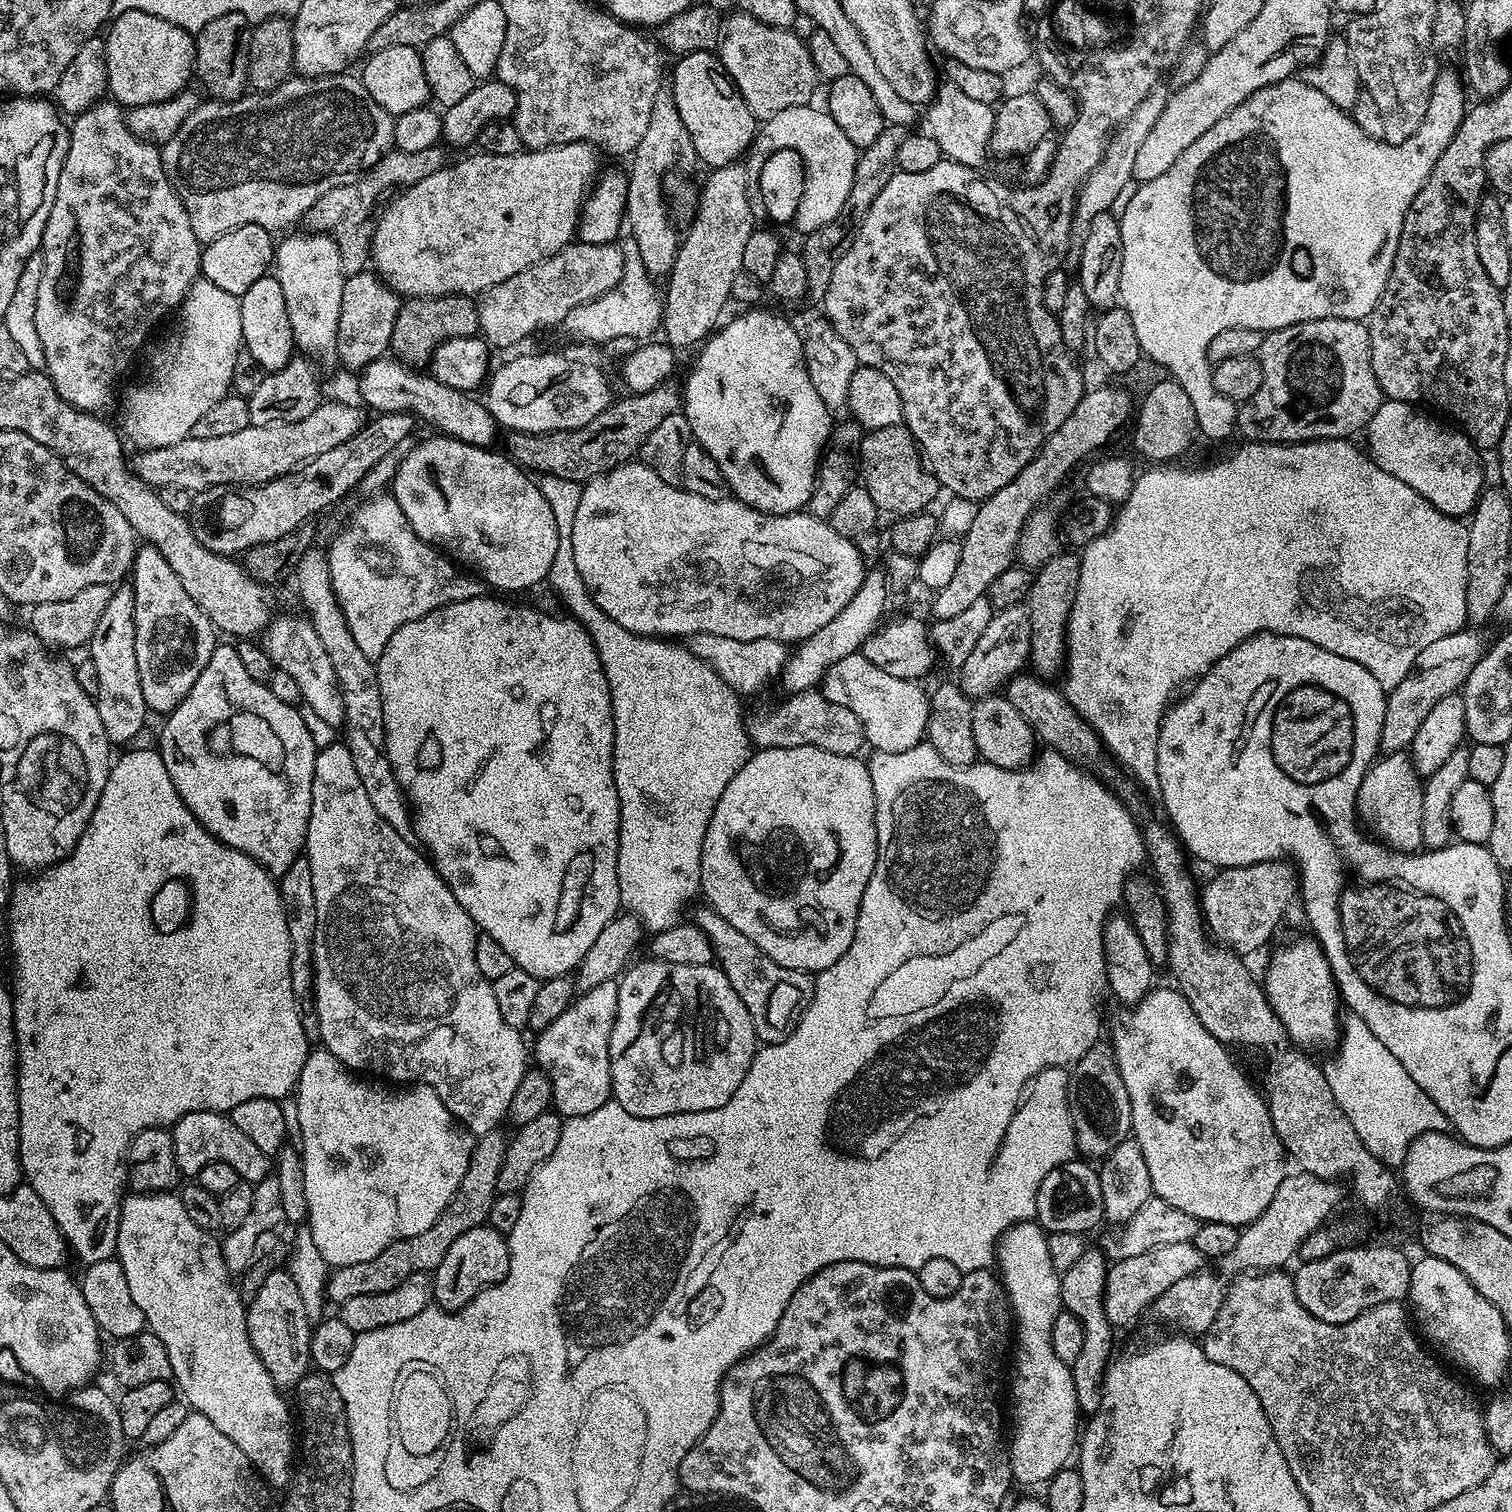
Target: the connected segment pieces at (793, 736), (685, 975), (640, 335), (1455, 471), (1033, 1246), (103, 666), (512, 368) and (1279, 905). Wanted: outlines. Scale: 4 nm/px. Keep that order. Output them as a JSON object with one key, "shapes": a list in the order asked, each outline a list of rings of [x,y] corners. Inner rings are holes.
{"shapes":[[[[823,691],[794,693],[782,700],[773,712],[756,712],[747,717],[748,738],[757,749],[818,746],[822,750],[830,750],[830,754],[854,756],[861,751],[860,747],[865,747],[858,714],[854,714],[854,710],[846,710],[846,706],[838,706],[838,702],[830,702]]],[[[645,958],[641,964],[635,964],[633,963],[618,980],[618,1014],[614,1018],[614,1030],[610,1030],[611,1099],[620,1104],[622,1110],[630,1110],[630,1114],[638,1118],[662,1118],[670,1114],[701,1112],[726,1106],[726,1102],[730,1102],[730,1094],[734,1094],[742,1078],[746,1078],[746,1070],[750,1070],[752,1059],[758,1051],[756,1034],[752,1031],[752,1019],[746,1006],[742,1006],[742,998],[734,994],[734,986],[730,986],[730,978],[726,978],[726,974],[715,963],[702,966],[682,966]]],[[[631,238],[623,241],[624,249],[624,276],[618,286],[614,286],[606,294],[602,294],[596,300],[586,302],[570,314],[566,314],[562,325],[572,336],[577,336],[580,340],[589,340],[592,344],[604,344],[613,342],[618,338],[626,336],[643,341],[652,331],[659,329],[662,324],[664,314],[664,302],[661,289],[656,289],[653,273],[648,271],[648,267],[642,262],[638,254],[638,246]]],[[[1385,399],[1380,403],[1366,429],[1367,455],[1371,456],[1382,470],[1386,470],[1386,474],[1394,474],[1395,480],[1406,482],[1408,488],[1418,490],[1418,494],[1422,494],[1422,498],[1426,498],[1427,504],[1432,505],[1435,511],[1457,518],[1467,517],[1486,487],[1484,468],[1480,465],[1481,453],[1472,443],[1472,439],[1459,427],[1451,428],[1450,425],[1420,411],[1424,410],[1401,400]]],[[[1029,1222],[1026,1224],[1015,1224],[1009,1232],[1004,1233],[1004,1235],[1000,1237],[1000,1242],[996,1245],[998,1275],[1004,1285],[1005,1292],[1008,1293],[1008,1302],[1014,1317],[1014,1351],[1010,1356],[1010,1372],[1012,1368],[1012,1416],[1010,1412],[1010,1447],[1008,1450],[1008,1457],[1010,1458],[1010,1466],[1012,1467],[1012,1479],[1017,1485],[1043,1485],[1059,1470],[1059,1468],[1065,1467],[1065,1465],[1071,1461],[1068,1460],[1071,1456],[1073,1459],[1074,1449],[1078,1444],[1078,1425],[1082,1420],[1082,1413],[1078,1406],[1078,1398],[1074,1398],[1074,1378],[1072,1377],[1072,1369],[1066,1362],[1062,1362],[1062,1358],[1058,1358],[1058,1354],[1054,1354],[1054,1346],[1050,1343],[1050,1330],[1054,1330],[1054,1318],[1058,1318],[1058,1314],[1062,1310],[1062,1305],[1060,1302],[1060,1273],[1057,1272],[1054,1263],[1051,1261],[1050,1250],[1047,1249],[1047,1242],[1048,1237],[1039,1223]]],[[[120,586],[113,591],[86,648],[94,662],[95,672],[98,673],[98,690],[94,694],[94,699],[98,706],[98,718],[102,718],[102,727],[106,730],[108,743],[113,746],[128,743],[131,745],[136,736],[145,731],[144,719],[149,719],[150,716],[146,698],[142,698],[142,682],[138,682],[138,658],[134,658],[134,594],[131,587]]],[[[540,352],[537,356],[516,356],[509,364],[504,364],[500,369],[491,373],[490,379],[487,381],[488,398],[486,397],[486,405],[496,420],[497,425],[503,426],[505,429],[514,432],[557,432],[558,430],[570,430],[578,426],[586,426],[586,422],[594,422],[594,418],[598,418],[602,414],[602,410],[606,410],[610,401],[613,399],[614,393],[608,389],[608,380],[595,368],[592,364],[583,364],[580,360],[571,360],[568,356],[555,356],[552,352]]],[[[1278,859],[1254,866],[1222,868],[1215,874],[1217,876],[1205,888],[1203,885],[1200,896],[1200,910],[1209,937],[1237,954],[1258,951],[1279,926],[1292,899],[1297,899],[1297,869]]]]}

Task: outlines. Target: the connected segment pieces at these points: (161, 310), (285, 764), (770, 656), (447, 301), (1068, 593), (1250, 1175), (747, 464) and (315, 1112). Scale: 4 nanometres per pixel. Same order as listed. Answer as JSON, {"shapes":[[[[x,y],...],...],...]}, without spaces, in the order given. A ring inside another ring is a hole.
{"shapes":[[[[105,98],[92,104],[81,116],[71,121],[68,130],[68,153],[62,162],[62,172],[58,174],[58,190],[54,194],[54,206],[50,206],[50,218],[46,218],[46,230],[42,234],[40,252],[44,257],[42,266],[42,282],[38,282],[38,302],[34,306],[34,330],[38,330],[38,338],[44,351],[43,371],[54,382],[54,390],[70,406],[83,412],[103,413],[103,408],[112,404],[112,387],[116,379],[128,368],[132,355],[143,346],[152,332],[152,327],[167,312],[175,313],[184,303],[184,295],[200,276],[200,254],[202,245],[194,236],[193,227],[187,210],[183,208],[166,170],[163,169],[161,149],[150,140],[143,140],[133,134],[124,121],[125,109],[121,105]]],[[[217,643],[214,654],[210,654],[210,662],[206,662],[206,670],[202,670],[202,674],[198,674],[198,682],[194,682],[194,686],[190,686],[190,694],[186,694],[186,698],[182,698],[182,702],[175,710],[167,713],[165,720],[168,721],[165,722],[164,729],[160,732],[160,740],[158,736],[158,751],[162,762],[166,762],[166,770],[170,770],[170,778],[174,782],[182,802],[190,810],[190,814],[194,814],[194,818],[200,825],[215,840],[222,841],[223,844],[234,850],[244,852],[250,858],[257,860],[272,877],[279,878],[283,872],[290,870],[292,863],[301,859],[302,853],[305,851],[304,839],[308,833],[308,823],[310,822],[314,762],[316,761],[318,743],[316,744],[307,722],[304,721],[305,713],[299,707],[291,708],[286,706],[286,702],[274,698],[274,694],[270,694],[267,683],[250,678],[250,674],[238,659],[236,644],[228,643],[230,644]]],[[[698,633],[687,641],[686,647],[700,660],[704,660],[728,686],[741,697],[760,692],[768,683],[781,675],[789,659],[785,641],[774,638],[754,638],[750,642],[738,642],[738,638],[722,638],[718,634]]],[[[453,294],[451,296],[413,296],[405,299],[400,305],[400,313],[394,322],[394,334],[392,335],[391,355],[397,358],[408,358],[404,356],[431,357],[431,354],[443,340],[450,338],[466,338],[480,332],[478,322],[478,310],[476,300],[470,296]]],[[[1061,550],[1050,562],[1035,569],[1032,585],[1026,597],[1026,607],[1030,614],[1030,668],[1041,678],[1052,678],[1066,663],[1068,651],[1068,615],[1078,594],[1080,577],[1080,556],[1072,550]]],[[[1153,987],[1138,1003],[1131,1005],[1120,1016],[1120,1024],[1112,1028],[1110,1037],[1112,1050],[1116,1058],[1116,1065],[1122,1074],[1122,1082],[1126,1082],[1126,1094],[1130,1094],[1130,1110],[1132,1111],[1131,1135],[1142,1146],[1142,1158],[1146,1158],[1146,1170],[1150,1170],[1150,1182],[1155,1196],[1162,1198],[1162,1202],[1170,1202],[1170,1206],[1178,1206],[1185,1214],[1190,1214],[1201,1222],[1226,1222],[1243,1226],[1253,1224],[1260,1217],[1262,1210],[1270,1206],[1278,1186],[1282,1186],[1285,1176],[1289,1175],[1290,1164],[1278,1134],[1274,1130],[1274,1122],[1268,1113],[1268,1101],[1262,1095],[1261,1089],[1256,1088],[1244,1077],[1244,1072],[1232,1061],[1229,1049],[1202,1022],[1198,1022],[1198,1014],[1190,1006],[1190,1002],[1175,987]]],[[[756,306],[751,310],[741,312],[744,312],[741,316],[734,317],[728,325],[725,323],[719,331],[709,336],[699,351],[695,353],[695,355],[697,354],[696,361],[693,362],[692,369],[688,372],[688,381],[683,381],[682,384],[683,414],[690,422],[693,441],[701,444],[706,450],[706,454],[710,454],[710,458],[714,458],[714,462],[718,462],[718,470],[722,470],[722,478],[726,478],[729,493],[735,499],[741,500],[742,503],[754,510],[765,512],[771,516],[799,512],[807,509],[808,499],[816,485],[816,470],[820,463],[820,457],[834,427],[833,413],[822,402],[822,398],[818,398],[818,390],[814,390],[814,382],[810,382],[810,374],[806,370],[804,361],[804,341],[798,328],[796,332],[795,326],[786,317],[779,316],[776,312],[767,312],[764,306]]],[[[316,1046],[309,1051],[306,1062],[302,1066],[302,1074],[298,1078],[294,1089],[296,1100],[296,1120],[300,1123],[300,1144],[304,1157],[304,1177],[306,1178],[306,1202],[308,1203],[308,1218],[306,1227],[312,1232],[313,1245],[317,1248],[325,1262],[332,1268],[354,1266],[354,1262],[370,1262],[370,1258],[378,1258],[386,1246],[399,1240],[414,1238],[414,1234],[422,1234],[438,1222],[438,1214],[446,1210],[454,1190],[458,1190],[458,1182],[462,1182],[462,1174],[466,1174],[472,1151],[477,1142],[473,1136],[448,1107],[438,1098],[438,1094],[430,1086],[419,1082],[409,1083],[407,1086],[384,1086],[379,1088],[371,1079],[361,1078],[357,1073],[348,1069],[327,1048]]]]}

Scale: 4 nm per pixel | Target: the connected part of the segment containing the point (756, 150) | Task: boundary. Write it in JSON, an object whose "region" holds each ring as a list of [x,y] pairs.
{"region":[[[807,104],[802,107],[790,107],[780,110],[766,120],[757,131],[755,139],[746,156],[746,198],[752,216],[758,220],[765,217],[759,188],[759,176],[764,162],[780,149],[796,150],[803,160],[805,178],[801,200],[792,221],[803,235],[808,235],[818,227],[824,226],[842,210],[846,197],[850,194],[854,170],[859,156],[857,148],[846,134],[839,130],[827,111],[812,108]]]}

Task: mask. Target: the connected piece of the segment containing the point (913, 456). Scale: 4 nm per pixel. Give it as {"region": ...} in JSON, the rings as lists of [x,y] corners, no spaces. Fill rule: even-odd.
{"region":[[[901,422],[895,424],[894,426],[882,426],[881,428],[874,428],[865,431],[860,437],[860,455],[858,457],[858,476],[862,481],[862,487],[868,491],[870,498],[874,498],[874,506],[878,506],[881,513],[887,514],[889,512],[889,517],[899,518],[902,516],[912,516],[915,512],[923,512],[929,507],[928,503],[935,498],[936,495],[941,495],[942,489],[939,482],[936,481],[936,477],[932,475],[931,471],[926,467],[923,459],[922,453],[917,445],[916,440],[912,437],[912,432],[908,429],[908,425]]]}

